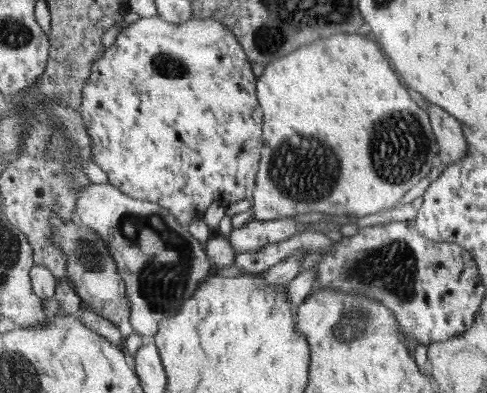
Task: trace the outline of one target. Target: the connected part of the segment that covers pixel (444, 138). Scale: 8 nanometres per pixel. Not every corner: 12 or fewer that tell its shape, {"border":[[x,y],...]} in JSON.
{"border":[[428,103],[441,147],[429,173],[433,182],[446,166],[467,154],[469,142],[458,119]]}

